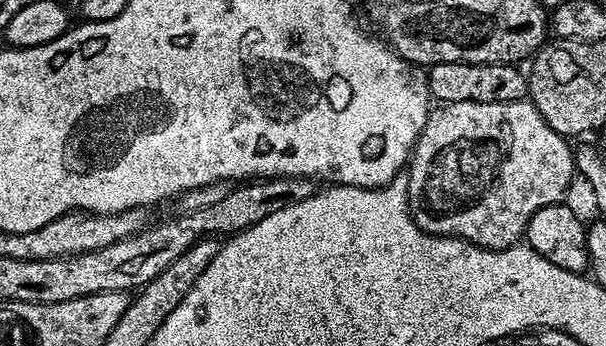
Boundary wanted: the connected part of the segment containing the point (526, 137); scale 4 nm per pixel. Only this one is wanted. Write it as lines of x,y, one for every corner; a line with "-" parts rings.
529,100
519,102
451,102
437,109
430,113
428,121
425,122
425,128
417,138
417,145
413,147
411,161
407,166
409,212
413,215
415,224
429,234
439,234
443,238
461,238
464,242
474,242
485,250
505,250
509,246
516,247
520,238
522,241
526,237
529,222
536,216
537,211
566,201
565,193
568,192
573,178
575,179
574,147
572,145
569,147
565,143
568,142
566,135
555,132
555,128
551,128
547,124
547,120

